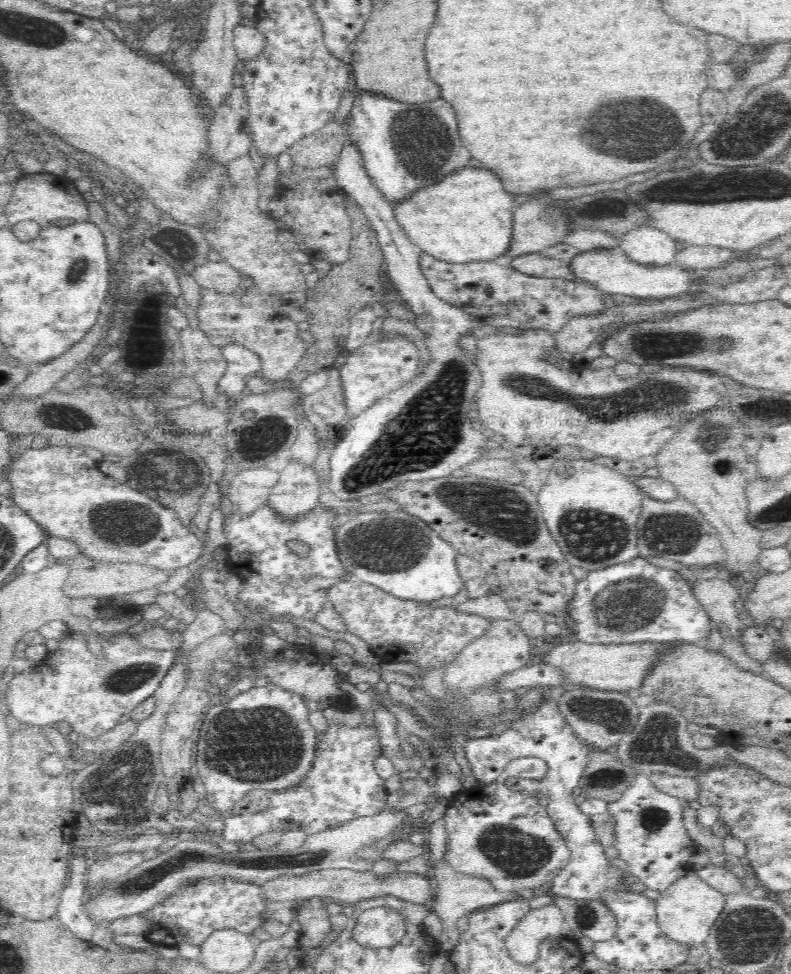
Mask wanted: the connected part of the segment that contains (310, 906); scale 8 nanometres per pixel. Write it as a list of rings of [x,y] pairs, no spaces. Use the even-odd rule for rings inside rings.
[[[321,897],[307,899],[306,906],[300,908],[298,922],[301,924],[299,943],[306,949],[318,947],[330,932],[330,914]]]

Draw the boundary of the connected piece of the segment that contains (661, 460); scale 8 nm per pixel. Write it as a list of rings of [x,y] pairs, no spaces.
[[[716,408],[698,417],[692,424],[685,424],[676,433],[666,448],[656,455],[659,477],[674,486],[678,496],[684,497],[704,515],[712,528],[718,531],[726,551],[723,570],[726,572],[748,572],[754,577],[766,573],[759,563],[762,531],[749,521],[747,486],[752,478],[744,466],[748,456],[742,449],[742,442],[748,435],[742,435],[744,427],[724,408]]]

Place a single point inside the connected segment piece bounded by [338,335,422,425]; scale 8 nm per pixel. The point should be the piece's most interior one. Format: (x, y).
(371, 372)

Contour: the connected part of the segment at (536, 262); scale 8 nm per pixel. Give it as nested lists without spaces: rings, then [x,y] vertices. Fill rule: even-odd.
[[[528,253],[512,259],[512,268],[536,277],[563,277],[575,279],[570,262],[552,258],[540,253]]]

